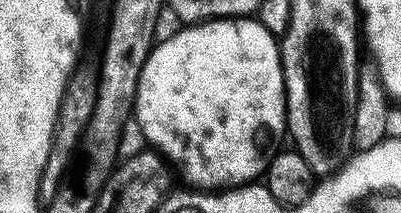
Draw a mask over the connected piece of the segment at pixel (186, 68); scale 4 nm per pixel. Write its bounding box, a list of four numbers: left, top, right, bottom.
[133,18,287,190]

